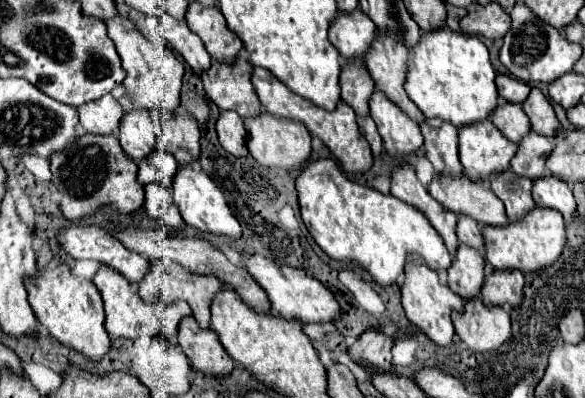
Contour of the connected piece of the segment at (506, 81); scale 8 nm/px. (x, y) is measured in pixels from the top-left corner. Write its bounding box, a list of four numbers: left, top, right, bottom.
[497,73,531,103]

